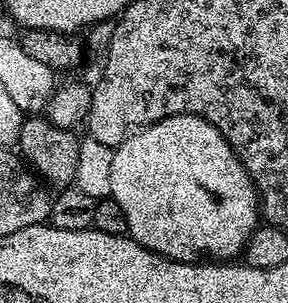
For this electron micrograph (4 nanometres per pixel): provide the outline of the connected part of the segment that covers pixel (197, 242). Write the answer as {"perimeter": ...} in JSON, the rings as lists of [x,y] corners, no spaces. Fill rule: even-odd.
{"perimeter":[[[191,114],[168,116],[151,126],[141,128],[138,132],[132,132],[122,144],[113,149],[113,154],[109,196],[117,203],[119,210],[123,210],[129,227],[128,235],[136,244],[141,244],[149,252],[158,252],[161,256],[168,256],[171,260],[182,262],[197,262],[205,257],[213,262],[229,262],[244,253],[245,243],[251,238],[253,231],[259,227],[257,187],[253,184],[253,179],[247,174],[247,170],[242,166],[241,159],[238,158],[236,152],[223,138],[223,134],[219,129],[211,126],[211,122],[207,122],[201,116],[192,116]]]}

